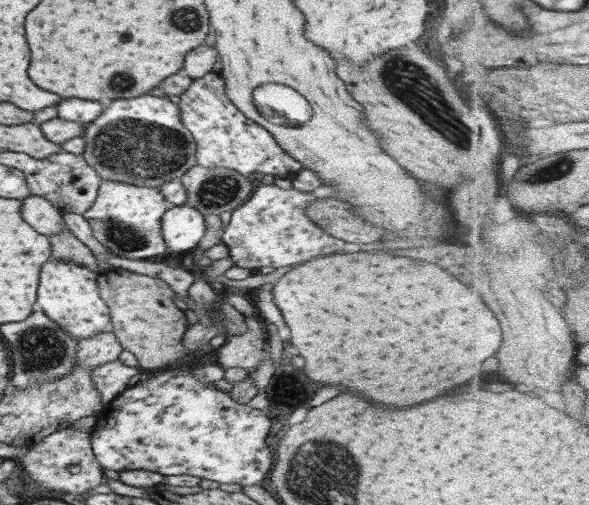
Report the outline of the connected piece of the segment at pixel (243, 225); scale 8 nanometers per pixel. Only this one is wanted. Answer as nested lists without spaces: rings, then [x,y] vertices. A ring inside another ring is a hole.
[[[315,184],[311,192],[297,191],[290,187],[281,189],[276,185],[259,185],[250,198],[231,211],[229,222],[223,228],[220,242],[228,250],[228,256],[235,266],[255,270],[259,267],[279,268],[289,264],[305,262],[313,256],[341,250],[341,240],[329,238],[306,215],[306,206],[314,200],[327,200],[327,184]]]

